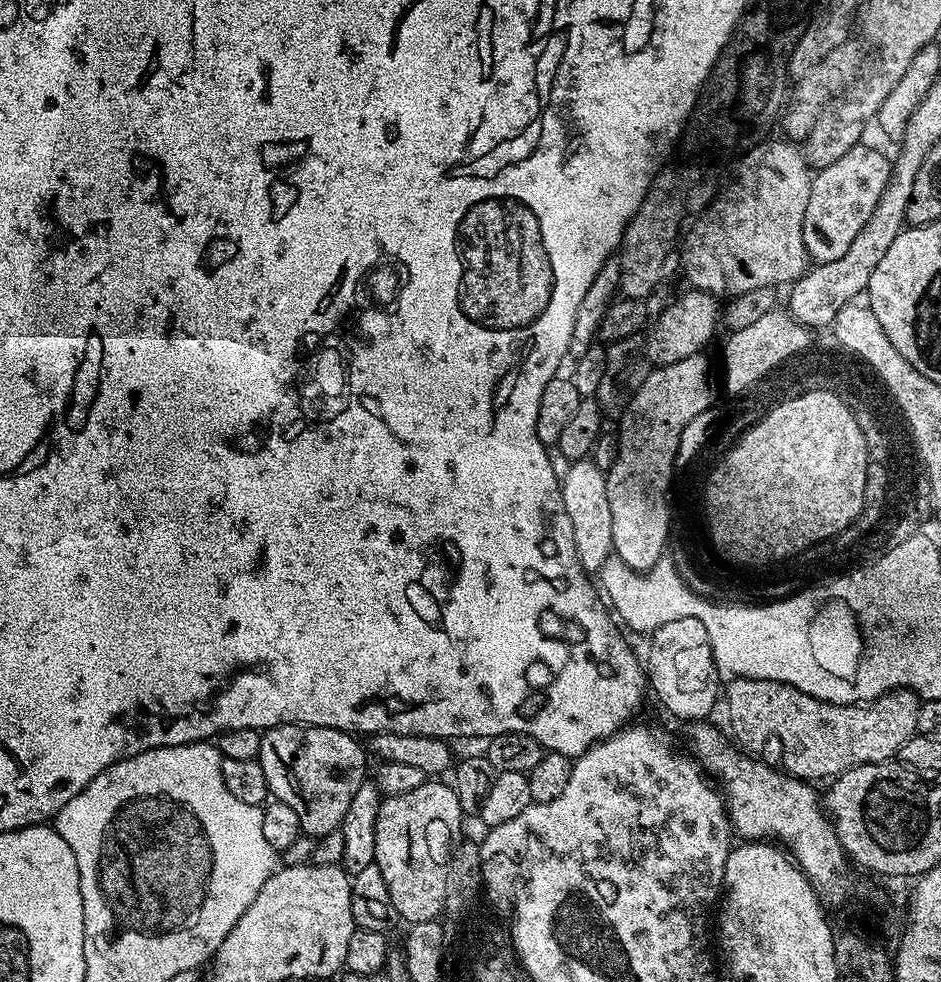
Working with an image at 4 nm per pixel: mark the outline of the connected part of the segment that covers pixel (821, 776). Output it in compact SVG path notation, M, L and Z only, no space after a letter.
M734 680L727 685L728 687L728 720L732 723L731 735L734 737L735 743L739 745L745 753L760 754L764 747L767 746L771 740L777 740L780 743L780 760L783 771L789 776L795 776L798 780L806 780L809 782L817 782L816 780L827 781L829 778L841 776L846 770L857 768L863 764L882 764L891 761L897 755L907 740L917 735L916 727L918 726L918 714L920 713L921 701L918 699L916 693L907 690L893 690L885 692L883 696L879 696L877 700L871 701L867 706L857 706L854 704L827 704L818 698L814 698L810 694L802 694L796 688L791 688L785 684L775 684L769 680Z

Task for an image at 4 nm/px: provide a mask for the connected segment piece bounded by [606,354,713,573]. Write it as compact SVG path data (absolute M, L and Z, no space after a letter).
M701 354L682 358L682 362L661 364L648 372L641 388L628 402L623 413L618 439L620 449L612 468L606 472L606 498L610 504L610 530L612 551L615 559L621 560L627 568L644 573L654 567L665 555L664 547L670 544L669 503L664 496L664 480L668 480L668 466L672 464L679 449L680 435L692 419L709 411L712 404L712 368L707 355Z

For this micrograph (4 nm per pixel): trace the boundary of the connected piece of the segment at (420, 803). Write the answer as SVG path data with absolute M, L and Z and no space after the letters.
M426 782L418 786L418 790L410 790L410 794L384 796L381 799L378 818L374 822L374 858L378 870L382 870L382 878L386 878L386 890L390 890L394 910L398 910L401 921L408 920L409 925L430 922L443 913L449 861L454 849L452 839L460 832L460 820L462 821L462 813L458 794L448 782L444 784Z

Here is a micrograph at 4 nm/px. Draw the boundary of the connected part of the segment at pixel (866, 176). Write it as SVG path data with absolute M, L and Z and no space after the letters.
M868 142L856 144L845 156L838 158L838 162L819 169L813 175L810 202L806 202L806 218L802 222L802 238L809 257L816 264L834 262L838 258L842 258L842 254L846 254L846 250L850 250L850 244L854 242L854 238L858 238L858 234L866 226L866 222L870 222L870 216L874 214L874 210L882 198L882 190L886 190L891 177L892 160L884 157L878 149L871 148Z

